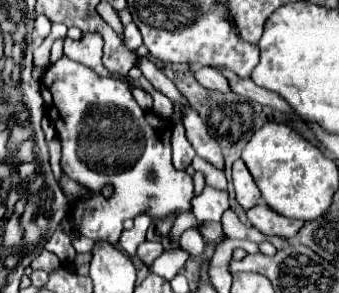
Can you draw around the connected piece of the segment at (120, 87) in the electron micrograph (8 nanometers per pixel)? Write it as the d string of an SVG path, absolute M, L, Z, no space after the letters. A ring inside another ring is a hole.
M61 58L47 68L41 86L43 86L47 116L55 124L57 136L63 146L61 168L69 178L91 190L91 198L73 204L71 216L77 232L93 240L107 240L111 244L117 244L123 232L123 222L129 218L135 218L145 212L155 220L165 220L171 214L179 216L183 212L189 212L191 200L195 196L193 180L187 172L175 170L171 162L173 122L157 116L155 112L141 110L131 96L131 88L125 82L113 78L101 78L91 68L67 58ZM109 184L113 186L113 194L111 198L105 198L101 196L99 186L109 186Z

